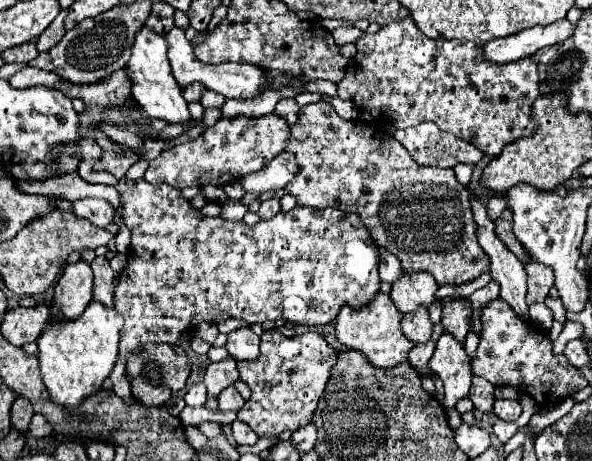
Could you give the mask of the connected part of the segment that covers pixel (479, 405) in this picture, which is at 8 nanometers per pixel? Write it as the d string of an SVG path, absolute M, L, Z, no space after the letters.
M473 376L473 386L469 390L469 398L471 398L473 406L477 410L481 410L481 412L491 412L493 410L493 402L495 402L493 390L495 390L495 386L491 382Z

